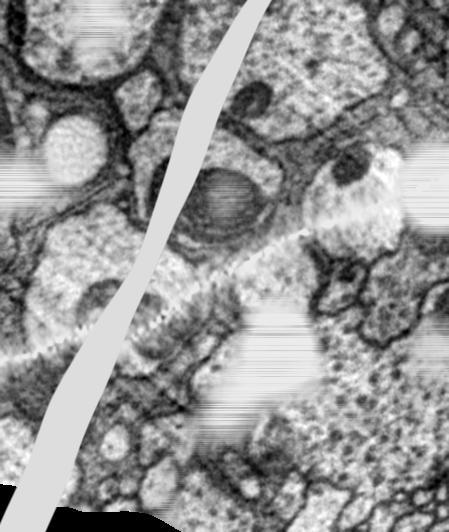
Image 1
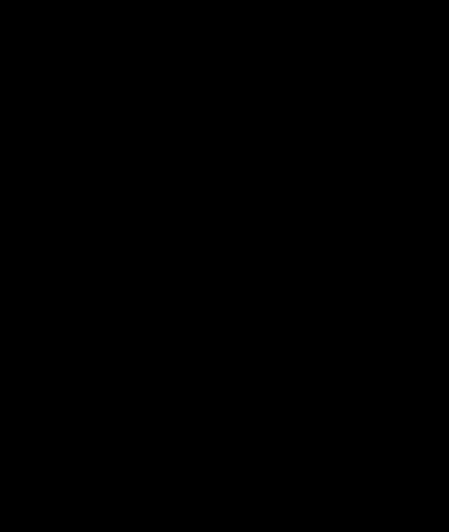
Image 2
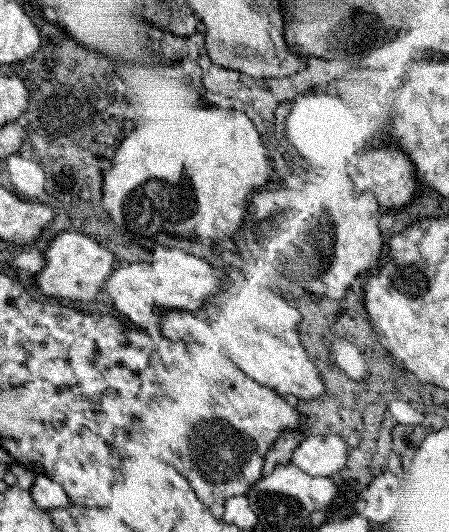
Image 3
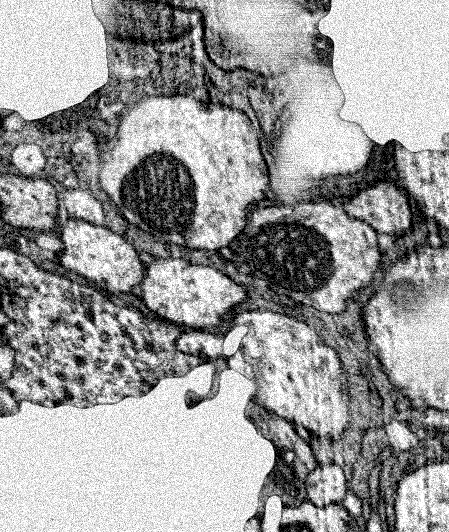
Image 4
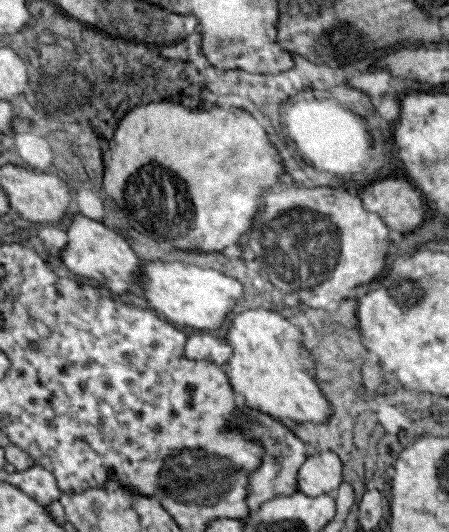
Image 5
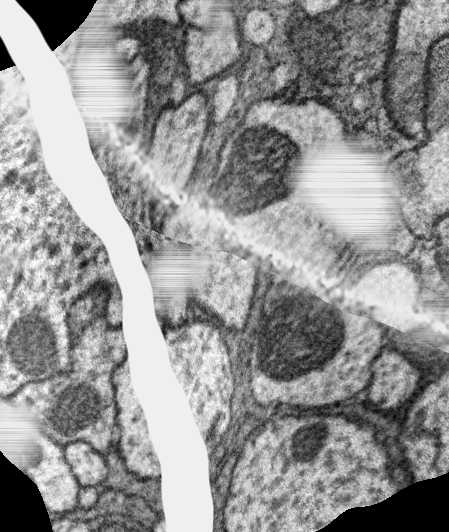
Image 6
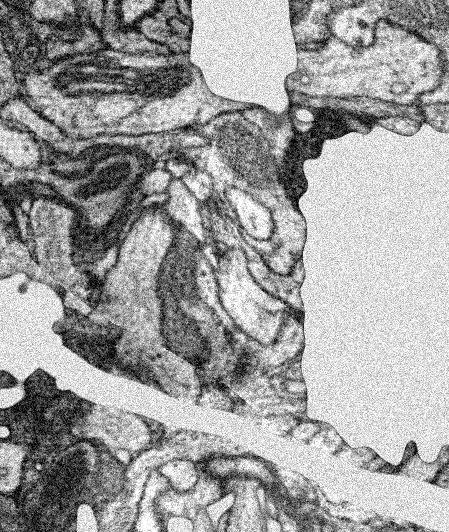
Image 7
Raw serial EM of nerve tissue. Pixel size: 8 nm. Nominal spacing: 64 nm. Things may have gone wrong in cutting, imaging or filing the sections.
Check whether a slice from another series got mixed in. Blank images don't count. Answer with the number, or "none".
7

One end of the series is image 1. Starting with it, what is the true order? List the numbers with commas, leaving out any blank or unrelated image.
1, 6, 4, 5, 3

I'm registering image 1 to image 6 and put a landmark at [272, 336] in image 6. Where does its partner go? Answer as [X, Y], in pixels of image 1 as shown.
[236, 222]

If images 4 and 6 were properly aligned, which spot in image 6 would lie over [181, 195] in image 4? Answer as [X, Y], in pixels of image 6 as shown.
[265, 189]

